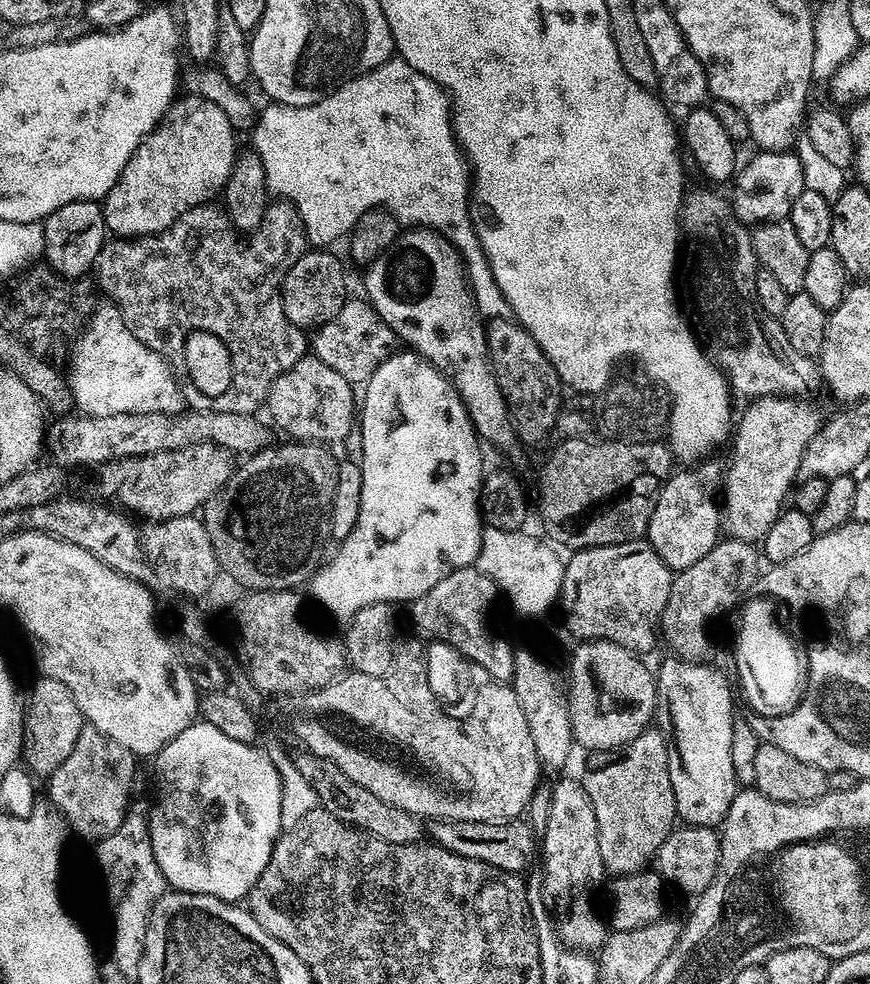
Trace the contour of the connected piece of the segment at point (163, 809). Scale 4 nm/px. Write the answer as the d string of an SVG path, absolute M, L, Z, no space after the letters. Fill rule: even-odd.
M193 722L189 728L182 730L182 734L175 736L169 744L165 744L160 749L154 763L160 767L160 797L152 804L148 833L154 850L154 858L162 870L167 887L177 892L189 892L192 895L212 895L214 898L229 902L243 901L260 876L261 870L270 858L272 848L282 832L282 827L280 828L280 822L282 823L281 779L278 771L259 747L243 742L234 742L234 738L226 738L226 734L222 730L218 730L215 724L207 722L201 722L201 724Z

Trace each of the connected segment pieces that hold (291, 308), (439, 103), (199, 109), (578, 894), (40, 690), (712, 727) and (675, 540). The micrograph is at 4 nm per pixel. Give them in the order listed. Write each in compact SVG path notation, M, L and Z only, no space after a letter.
M305 250L298 262L290 266L280 288L286 318L295 328L305 330L321 328L326 322L333 320L349 296L350 292L344 285L344 268L332 250Z
M393 58L373 72L344 81L317 104L295 108L272 102L267 106L254 124L254 150L262 158L269 189L277 188L281 197L296 205L307 239L316 243L313 245L332 246L343 232L351 233L362 214L377 206L387 206L401 221L409 220L412 223L409 225L435 230L455 245L466 265L475 307L483 315L485 312L485 317L509 315L508 303L502 290L498 290L496 276L488 265L488 254L482 250L468 210L470 176L452 131L450 100L430 76L410 66L407 60Z
M189 95L169 103L159 124L137 143L119 178L103 197L104 227L109 233L135 238L165 231L181 212L207 201L208 192L223 189L234 159L233 124L214 101Z
M579 779L560 780L552 788L548 821L544 824L544 852L544 904L552 908L550 916L559 939L576 950L599 949L606 939L606 931L596 917L592 895L600 879L606 876L606 869L600 857L594 810Z
M45 675L39 679L32 688L32 697L26 700L26 744L29 749L38 748L38 764L46 766L46 774L51 774L70 758L70 750L74 750L74 742L78 742L86 721L66 682Z
M672 662L676 664L668 664L661 672L658 672L658 696L661 701L668 703L668 720L672 723L672 736L670 732L670 748L674 755L671 757L668 769L670 770L670 782L674 786L674 798L676 799L677 817L685 825L695 826L698 828L710 828L720 826L724 823L724 816L728 812L731 803L738 791L738 781L734 774L734 762L730 762L730 734L732 733L732 718L734 709L732 709L732 692L724 685L724 676L720 672L715 672L709 665L704 662Z
M679 471L669 475L668 479L664 481L646 516L647 543L652 545L652 549L654 549L660 561L663 562L667 568L673 570L694 566L694 562L698 562L698 558L703 558L705 554L710 554L710 550L718 543L718 535L722 524L717 501L715 504L715 502L708 497L707 490L704 489L690 473L678 472Z

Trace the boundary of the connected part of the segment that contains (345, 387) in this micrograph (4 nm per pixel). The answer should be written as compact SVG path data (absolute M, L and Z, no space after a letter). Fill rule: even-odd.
M305 354L268 385L266 408L280 424L321 424L326 435L342 436L352 424L352 392L353 385L338 370Z

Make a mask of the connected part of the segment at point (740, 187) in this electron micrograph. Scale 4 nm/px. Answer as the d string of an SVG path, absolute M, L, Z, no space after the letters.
M783 152L755 153L757 156L748 165L741 167L734 177L736 193L730 196L732 211L737 220L745 226L759 226L785 219L798 194L804 187L804 175L800 158L795 154Z

